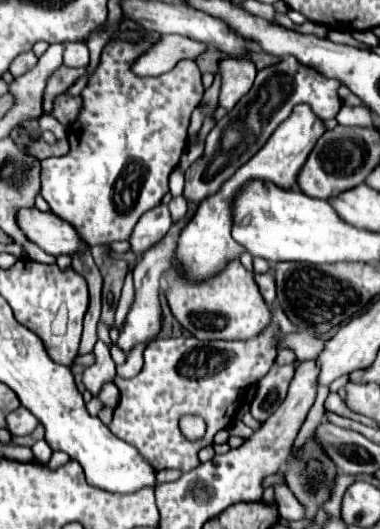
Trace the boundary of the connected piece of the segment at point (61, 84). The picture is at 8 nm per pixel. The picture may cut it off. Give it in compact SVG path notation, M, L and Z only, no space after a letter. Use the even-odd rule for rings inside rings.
M59 66L55 70L55 74L49 76L47 86L45 86L45 94L43 94L43 110L49 112L53 108L53 100L57 94L65 94L67 88L85 74L87 68L67 68L67 66Z

